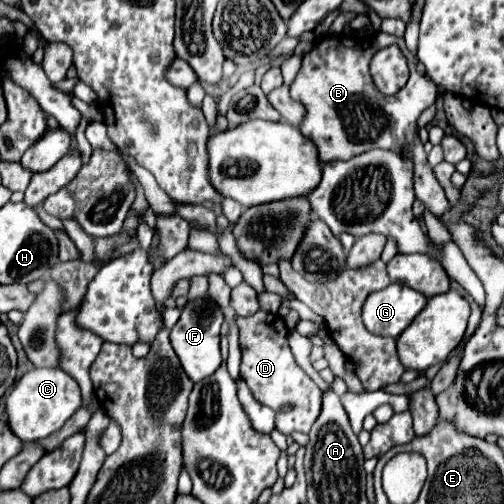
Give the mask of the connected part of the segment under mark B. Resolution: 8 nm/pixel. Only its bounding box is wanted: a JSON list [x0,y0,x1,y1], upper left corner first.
[290,33,450,217]

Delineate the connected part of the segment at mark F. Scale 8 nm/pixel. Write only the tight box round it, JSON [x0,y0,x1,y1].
[170,295,224,383]

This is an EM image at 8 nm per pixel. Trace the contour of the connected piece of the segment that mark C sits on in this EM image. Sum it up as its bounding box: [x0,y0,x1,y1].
[6,369,82,443]

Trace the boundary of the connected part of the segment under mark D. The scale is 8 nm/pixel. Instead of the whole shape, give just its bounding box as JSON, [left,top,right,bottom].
[236,311,322,435]

